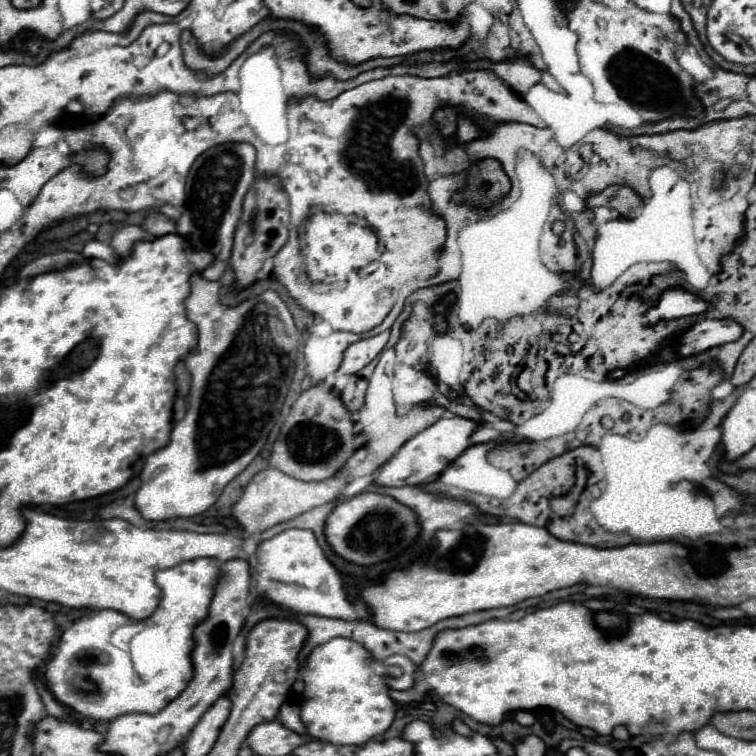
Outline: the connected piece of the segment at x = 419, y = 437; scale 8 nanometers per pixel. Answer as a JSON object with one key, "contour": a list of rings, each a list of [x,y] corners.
{"contour":[[[444,416],[436,420],[432,426],[426,430],[418,432],[412,436],[386,464],[382,474],[378,476],[378,484],[384,486],[412,486],[412,484],[428,484],[434,478],[442,474],[442,470],[454,462],[468,446],[470,446],[470,436],[478,428],[476,420],[462,418],[462,416]]]}

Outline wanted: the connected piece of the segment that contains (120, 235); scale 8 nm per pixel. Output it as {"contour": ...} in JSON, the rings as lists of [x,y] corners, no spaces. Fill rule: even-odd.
{"contour":[[[128,224],[128,226],[118,226],[112,234],[112,248],[116,250],[118,256],[128,256],[128,250],[132,250],[132,242],[136,240],[152,240],[154,236],[142,230],[140,226]]]}

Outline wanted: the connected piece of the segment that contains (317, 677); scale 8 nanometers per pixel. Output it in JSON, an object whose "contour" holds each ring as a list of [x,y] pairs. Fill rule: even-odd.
{"contour":[[[334,638],[312,650],[302,670],[302,680],[306,682],[302,692],[302,722],[308,734],[330,744],[362,746],[390,728],[396,704],[388,694],[386,682],[370,668],[370,662],[372,658],[364,646],[348,638]]]}

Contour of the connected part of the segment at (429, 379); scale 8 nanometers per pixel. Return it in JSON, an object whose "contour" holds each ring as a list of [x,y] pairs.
{"contour":[[[400,364],[394,370],[392,390],[394,390],[394,400],[400,406],[432,402],[438,392],[436,368],[428,366],[424,370],[418,370],[412,364]]]}

